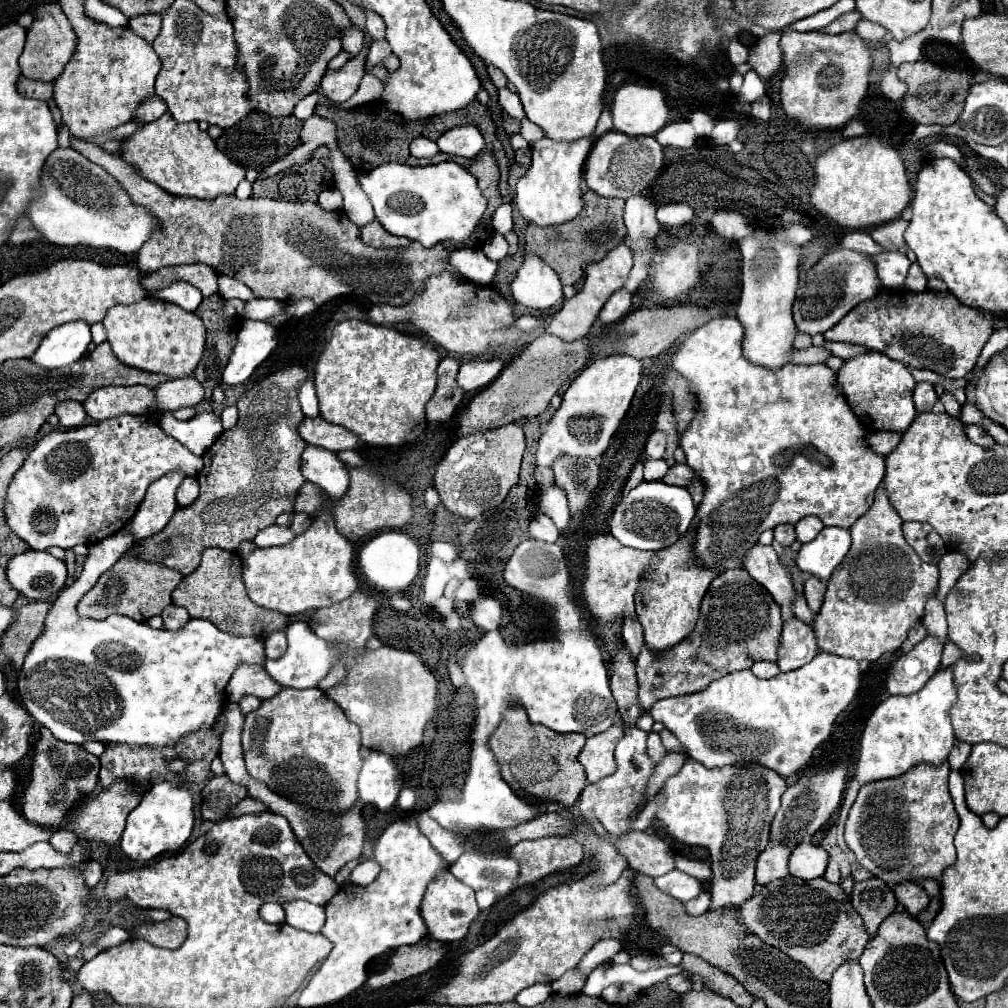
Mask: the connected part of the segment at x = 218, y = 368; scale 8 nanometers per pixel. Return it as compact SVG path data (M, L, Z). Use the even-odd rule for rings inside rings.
M218 294L204 297L195 313L206 326L206 348L198 368L194 370L194 378L204 388L214 388L220 382L222 370L234 350L240 318L226 318L224 300Z

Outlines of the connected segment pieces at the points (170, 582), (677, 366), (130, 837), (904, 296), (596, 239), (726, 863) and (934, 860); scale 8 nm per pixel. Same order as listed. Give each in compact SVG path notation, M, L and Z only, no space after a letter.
M132 548L110 570L106 570L98 578L96 586L80 600L76 610L80 616L96 618L96 620L104 620L110 614L122 614L138 622L146 622L148 618L162 614L162 610L168 604L172 604L170 594L180 584L180 580L182 580L182 574L178 570L164 568L164 564L158 564L158 562L142 560Z
M730 316L714 318L696 328L672 358L674 370L686 378L688 390L696 396L698 404L694 420L680 434L688 466L704 486L692 552L704 568L716 574L742 568L746 550L758 542L762 530L772 530L778 524L796 524L804 516L818 516L824 526L848 530L868 512L868 500L884 478L884 458L866 446L866 430L860 426L846 398L838 396L832 388L836 372L826 364L786 364L770 372L742 358L742 336L738 320Z
M156 784L150 792L144 794L140 804L128 814L126 828L120 838L122 852L138 862L148 862L162 852L174 852L190 838L194 826L192 794L188 788L176 788L172 784Z
M882 288L874 300L852 308L834 328L824 332L830 342L860 344L886 354L908 368L926 368L944 378L964 378L976 366L982 346L992 336L992 316L982 308L964 306L950 292L912 292L908 288Z
M588 190L584 194L584 208L574 220L554 228L538 228L536 224L528 224L526 250L536 250L540 258L556 270L562 284L576 284L582 278L584 266L596 262L598 258L604 258L606 252L626 240L628 232L622 220L622 206L624 200L620 198L604 198Z
M688 758L682 770L676 776L670 776L662 788L664 804L658 810L658 820L666 826L668 834L676 840L692 846L704 846L710 852L712 880L710 880L710 908L724 906L742 906L754 894L754 866L758 854L768 846L770 820L780 808L780 796L786 790L786 780L776 772L762 768L758 764L748 764L744 768L726 766L726 768L704 768L696 760Z
M946 762L940 766L918 764L894 780L864 784L844 828L844 840L858 864L886 884L910 878L938 880L942 870L956 862L952 840L960 826L948 792L948 774L950 766Z

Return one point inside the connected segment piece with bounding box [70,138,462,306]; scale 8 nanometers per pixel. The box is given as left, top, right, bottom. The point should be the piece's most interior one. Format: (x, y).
(284, 250)

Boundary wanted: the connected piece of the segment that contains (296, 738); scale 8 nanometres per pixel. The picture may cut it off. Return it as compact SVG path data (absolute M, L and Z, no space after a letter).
M288 688L272 696L270 700L264 700L258 710L244 716L242 748L248 774L280 796L286 796L300 804L308 804L312 808L332 812L352 808L358 798L358 774L362 768L362 758L358 754L360 728L356 724L350 724L340 706L334 700L330 700L320 688Z

